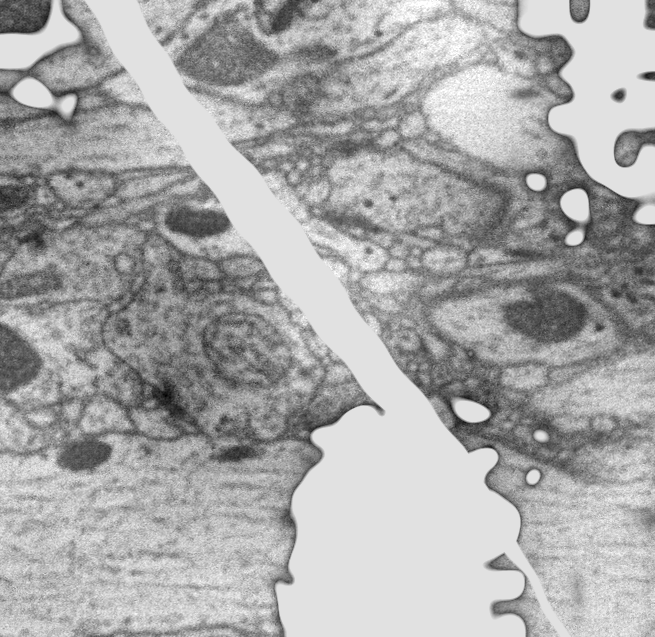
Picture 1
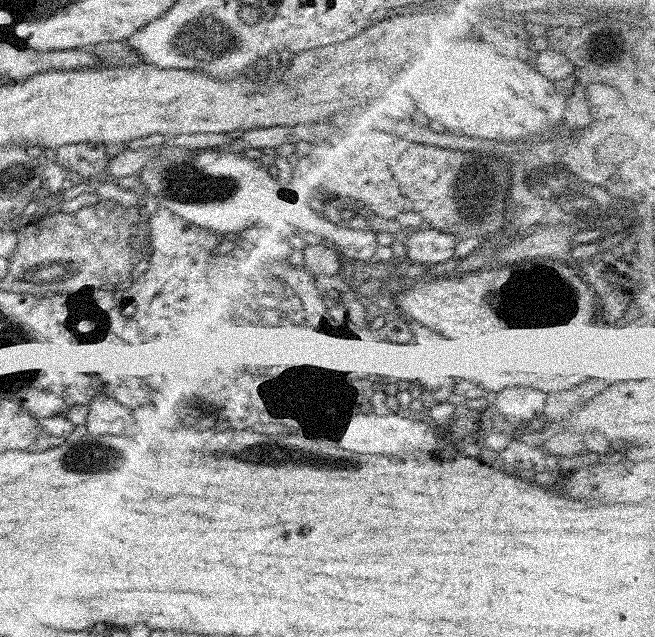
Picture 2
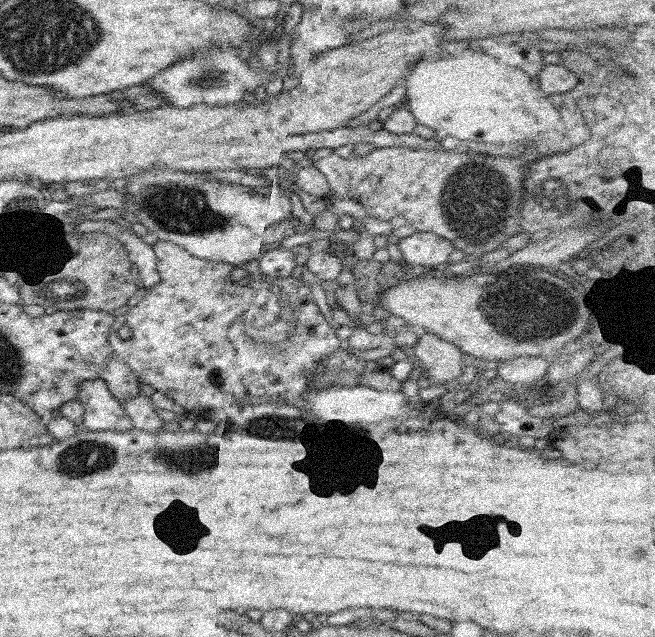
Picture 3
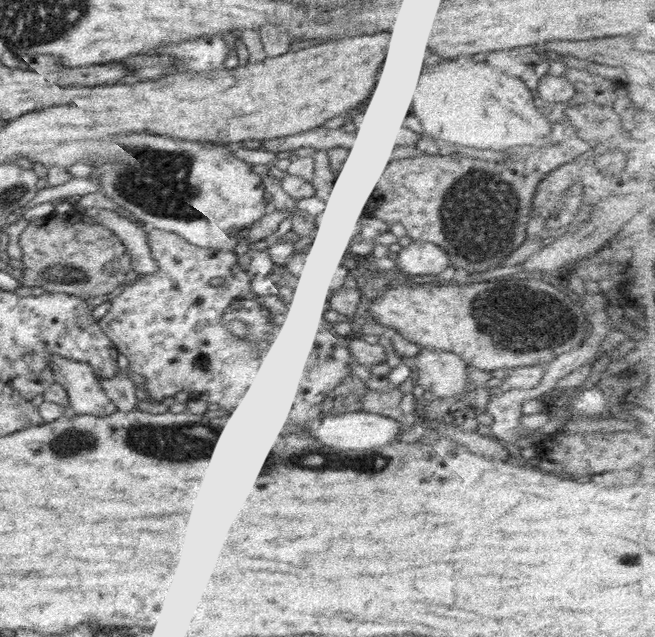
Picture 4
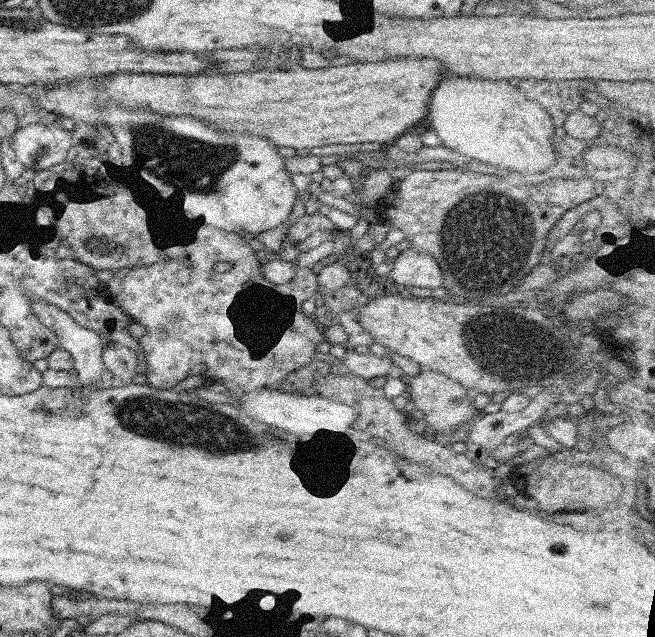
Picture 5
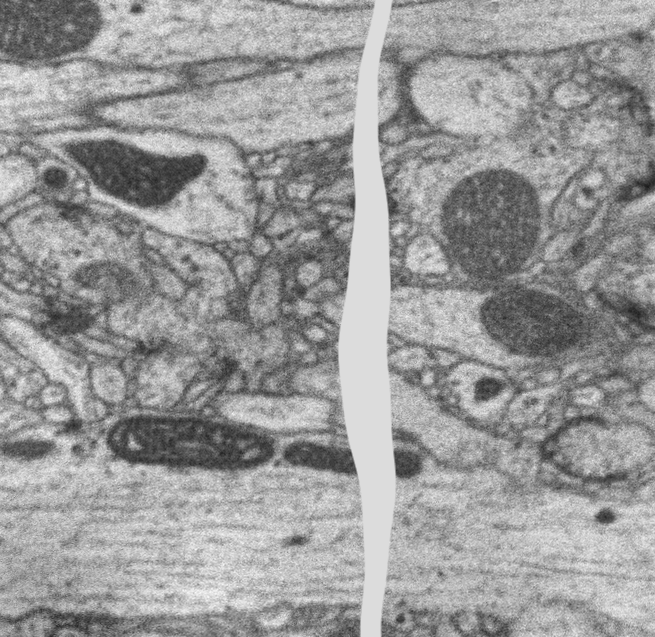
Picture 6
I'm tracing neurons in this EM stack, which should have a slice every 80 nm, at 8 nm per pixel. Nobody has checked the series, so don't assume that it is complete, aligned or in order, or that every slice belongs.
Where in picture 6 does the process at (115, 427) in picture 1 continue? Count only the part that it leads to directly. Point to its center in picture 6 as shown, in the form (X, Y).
(72, 371)

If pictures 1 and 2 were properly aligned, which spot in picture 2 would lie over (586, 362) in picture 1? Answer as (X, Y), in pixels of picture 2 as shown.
(579, 388)

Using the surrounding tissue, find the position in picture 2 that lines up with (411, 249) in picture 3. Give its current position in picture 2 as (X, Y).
(411, 245)

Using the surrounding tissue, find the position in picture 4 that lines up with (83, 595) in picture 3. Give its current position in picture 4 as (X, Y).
(84, 585)

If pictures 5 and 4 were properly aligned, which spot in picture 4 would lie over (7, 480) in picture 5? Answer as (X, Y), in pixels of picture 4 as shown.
(27, 524)

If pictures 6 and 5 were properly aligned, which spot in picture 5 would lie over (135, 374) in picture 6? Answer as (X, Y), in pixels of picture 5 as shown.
(142, 350)

